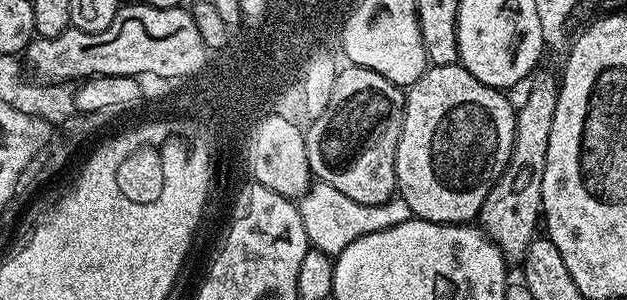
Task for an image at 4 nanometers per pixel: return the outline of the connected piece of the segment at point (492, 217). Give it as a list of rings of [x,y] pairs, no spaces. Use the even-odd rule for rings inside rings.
[[[539,71],[533,77],[534,85],[530,88],[530,93],[526,96],[522,108],[517,109],[514,118],[514,145],[512,154],[506,163],[506,169],[500,174],[500,178],[492,186],[488,198],[480,206],[476,217],[486,237],[494,244],[498,245],[499,250],[507,261],[518,262],[525,256],[528,246],[536,238],[537,230],[540,228],[540,217],[542,216],[542,191],[544,190],[544,162],[548,158],[548,134],[552,134],[552,118],[556,118],[556,102],[558,101],[559,77],[550,72]]]

